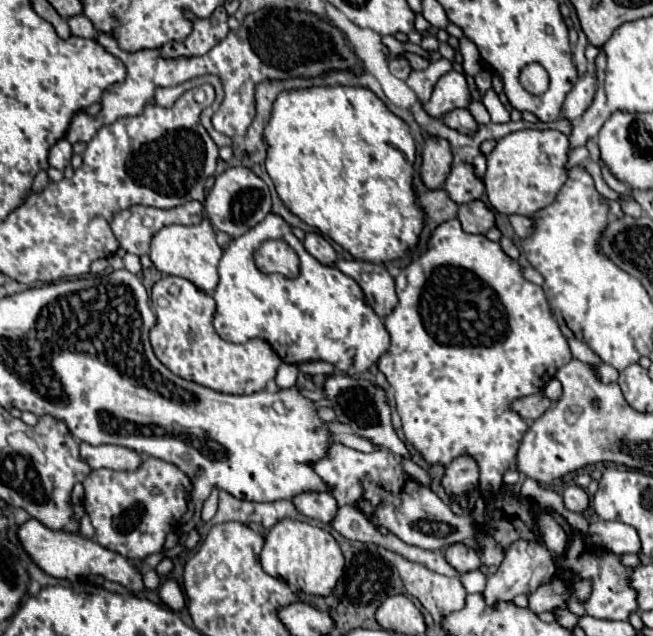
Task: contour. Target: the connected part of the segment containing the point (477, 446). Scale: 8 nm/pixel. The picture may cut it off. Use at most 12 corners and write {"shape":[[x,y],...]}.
{"shape":[[440,223],[378,359],[430,465],[496,493],[570,363],[542,287]]}

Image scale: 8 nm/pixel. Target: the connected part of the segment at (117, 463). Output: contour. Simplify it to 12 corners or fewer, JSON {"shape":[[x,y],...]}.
{"shape":[[80,443],[92,469],[126,469],[142,457],[126,447]]}

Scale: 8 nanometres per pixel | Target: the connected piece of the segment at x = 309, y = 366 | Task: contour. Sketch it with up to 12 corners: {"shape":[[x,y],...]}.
{"shape":[[326,361],[300,363],[308,375],[332,375],[334,367]]}

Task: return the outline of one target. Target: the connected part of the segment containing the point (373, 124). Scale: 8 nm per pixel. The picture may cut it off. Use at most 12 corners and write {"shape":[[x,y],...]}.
{"shape":[[370,89],[280,91],[266,171],[352,257],[416,245],[408,125]]}

